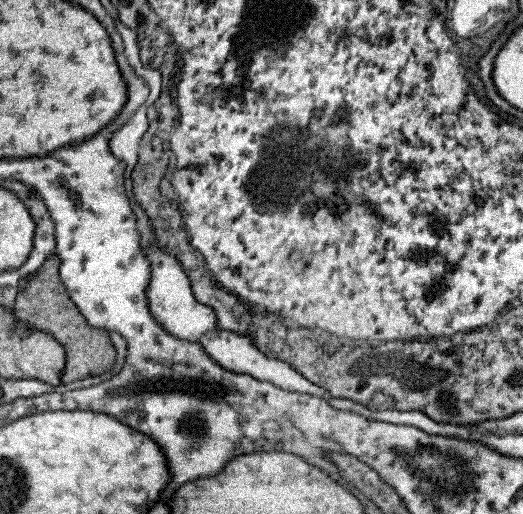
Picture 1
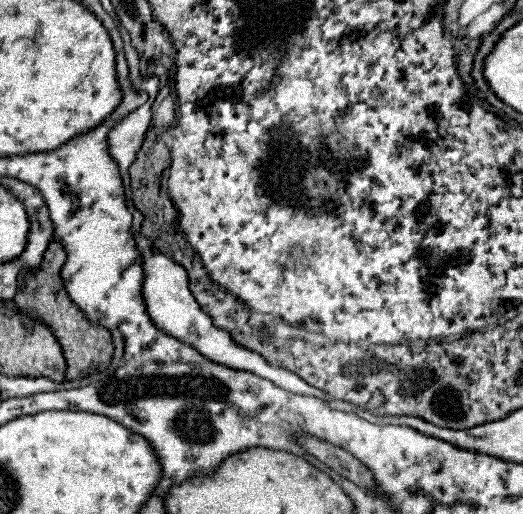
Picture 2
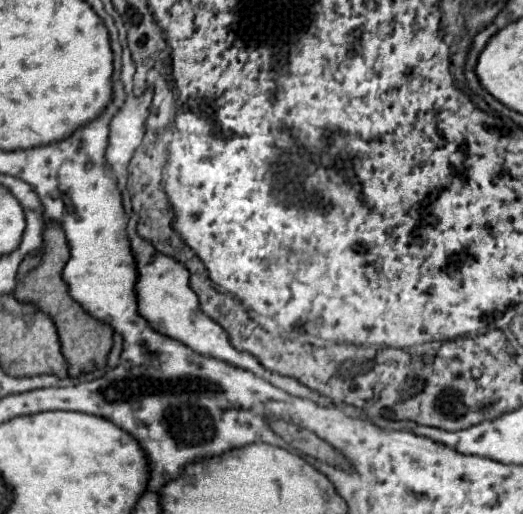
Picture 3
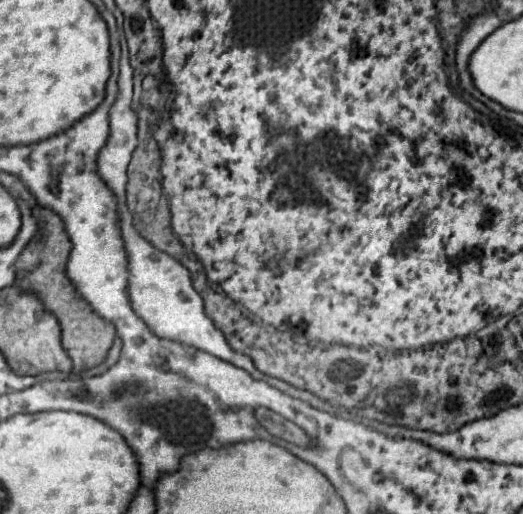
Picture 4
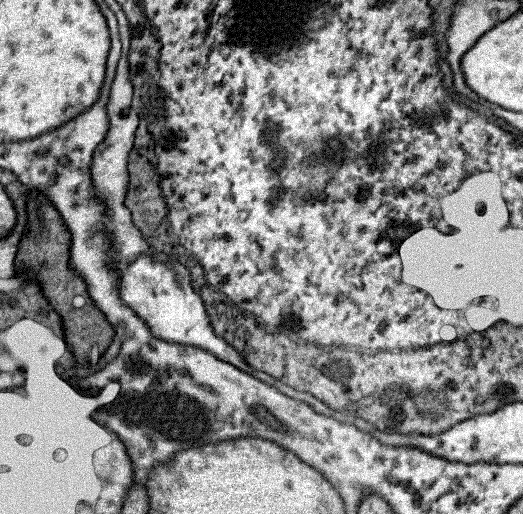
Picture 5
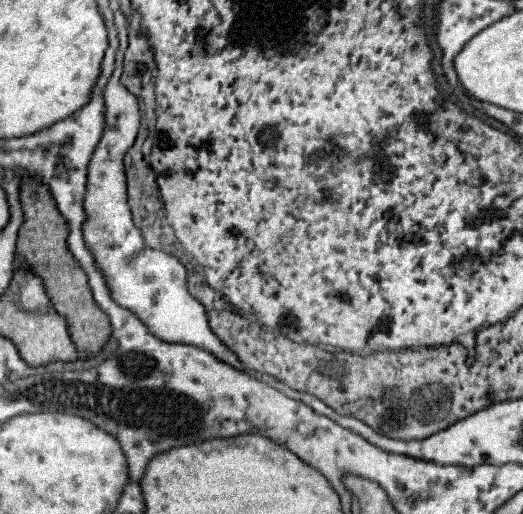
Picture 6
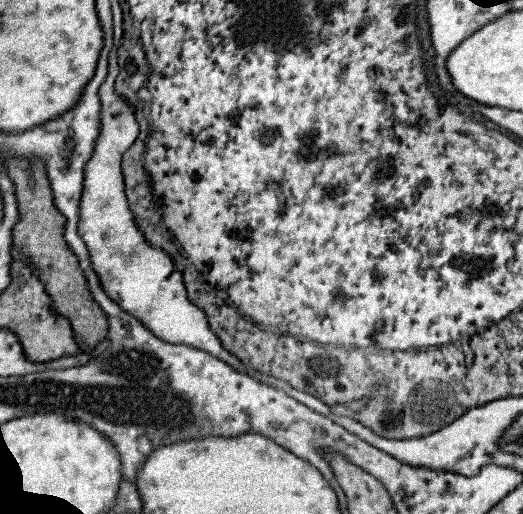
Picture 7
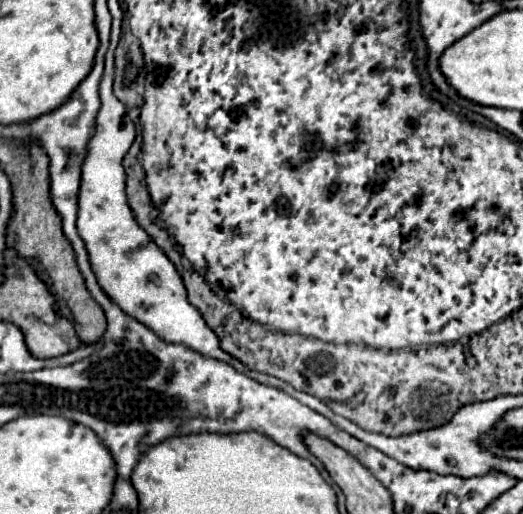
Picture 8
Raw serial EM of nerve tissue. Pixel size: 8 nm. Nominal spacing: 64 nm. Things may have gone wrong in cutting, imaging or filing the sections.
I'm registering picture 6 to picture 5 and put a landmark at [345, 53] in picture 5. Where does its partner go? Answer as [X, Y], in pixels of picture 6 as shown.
[345, 53]

